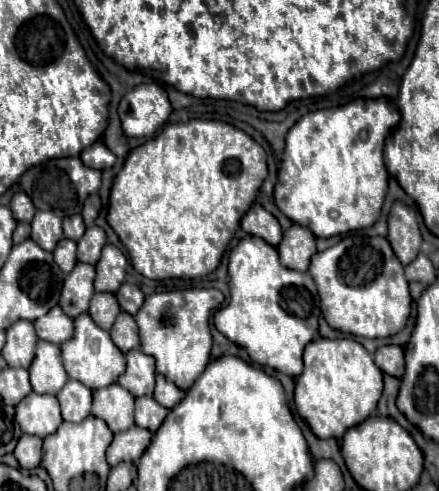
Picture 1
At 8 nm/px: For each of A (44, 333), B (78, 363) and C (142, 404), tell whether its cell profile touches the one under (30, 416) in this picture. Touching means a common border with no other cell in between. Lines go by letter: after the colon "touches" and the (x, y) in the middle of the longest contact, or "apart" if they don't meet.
A: apart
B: apart
C: apart

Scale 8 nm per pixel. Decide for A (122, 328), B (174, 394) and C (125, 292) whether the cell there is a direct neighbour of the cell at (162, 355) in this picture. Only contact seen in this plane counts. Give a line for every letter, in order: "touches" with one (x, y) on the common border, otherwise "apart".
A: touches (137, 332)
B: touches (171, 381)
C: touches (140, 307)

